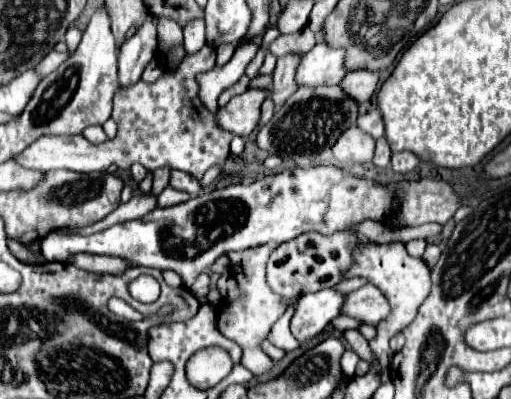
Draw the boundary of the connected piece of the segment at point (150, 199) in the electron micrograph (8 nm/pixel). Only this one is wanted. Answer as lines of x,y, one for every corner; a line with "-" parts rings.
138,193
134,195
128,203
122,203
118,209
114,209
106,219
102,219
100,223
94,223
84,228
74,228
72,233
78,233
82,235
90,235
96,233
96,231
102,231
102,229
108,229
120,221
126,221
126,219
138,219
146,213
150,213
152,209
156,209
156,195
150,195
150,193

